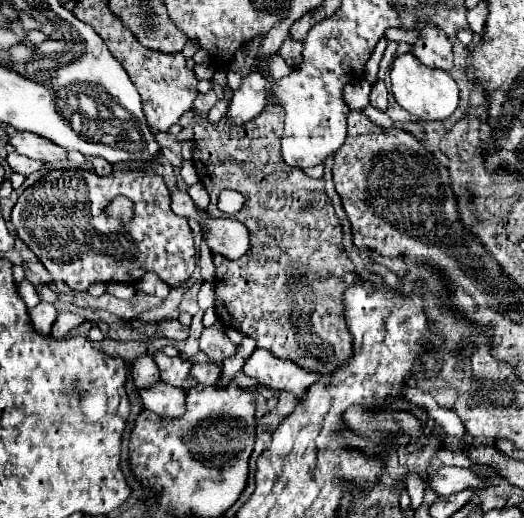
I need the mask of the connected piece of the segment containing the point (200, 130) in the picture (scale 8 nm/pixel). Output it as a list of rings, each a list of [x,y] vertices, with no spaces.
[[[270,105],[266,107],[266,111],[262,111],[262,115],[258,117],[258,123],[246,123],[246,125],[236,125],[232,127],[226,119],[220,119],[216,125],[210,125],[208,119],[200,119],[194,123],[194,139],[196,139],[196,145],[194,145],[194,153],[192,153],[192,161],[196,165],[196,171],[198,171],[198,177],[202,181],[202,185],[206,187],[208,195],[210,195],[210,207],[208,207],[208,213],[212,217],[224,217],[220,213],[218,207],[214,207],[214,203],[218,201],[218,195],[222,189],[234,189],[238,193],[244,195],[244,207],[238,211],[236,219],[242,221],[248,231],[250,231],[250,253],[256,253],[258,259],[238,259],[238,261],[230,261],[226,259],[224,255],[214,255],[214,265],[216,265],[216,313],[218,313],[218,319],[224,323],[224,325],[232,325],[234,329],[242,331],[246,337],[252,337],[258,347],[270,351],[274,357],[280,357],[280,359],[290,359],[294,361],[296,365],[300,365],[302,369],[306,371],[314,371],[314,373],[330,373],[336,371],[338,367],[342,367],[350,357],[352,357],[352,335],[348,331],[348,325],[346,325],[346,319],[344,319],[344,303],[342,303],[342,295],[344,295],[344,287],[340,285],[328,285],[328,287],[322,287],[322,291],[318,289],[312,289],[308,285],[308,281],[330,281],[330,279],[338,279],[342,281],[344,279],[344,271],[348,275],[348,255],[346,255],[346,249],[342,245],[342,227],[340,227],[340,221],[334,213],[334,207],[332,203],[328,201],[326,193],[324,193],[324,179],[310,179],[304,175],[302,169],[294,169],[290,171],[290,167],[286,167],[286,163],[282,163],[282,157],[280,157],[280,147],[278,147],[278,139],[282,137],[282,109],[278,105]]]

